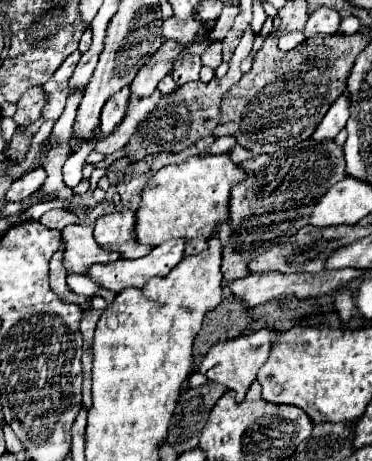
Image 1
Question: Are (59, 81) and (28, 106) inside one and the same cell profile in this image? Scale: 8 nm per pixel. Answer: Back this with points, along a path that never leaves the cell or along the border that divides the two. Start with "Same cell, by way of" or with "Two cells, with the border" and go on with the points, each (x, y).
Two cells, with the border (41, 117), (44, 104), (47, 104), (47, 94), (43, 87)

